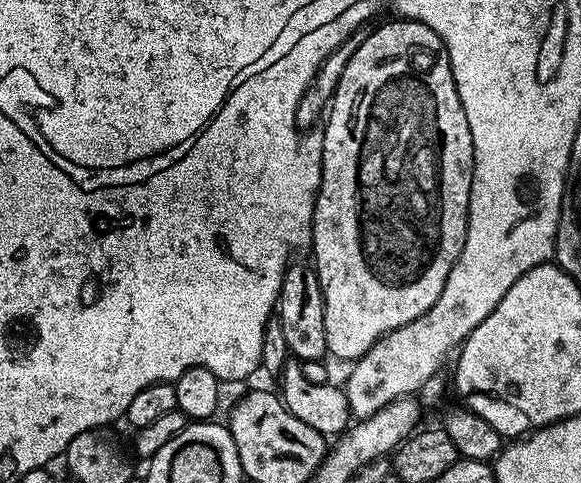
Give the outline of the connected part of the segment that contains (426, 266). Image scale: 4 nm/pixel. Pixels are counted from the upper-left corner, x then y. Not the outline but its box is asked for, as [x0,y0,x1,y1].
[312,18,473,361]

